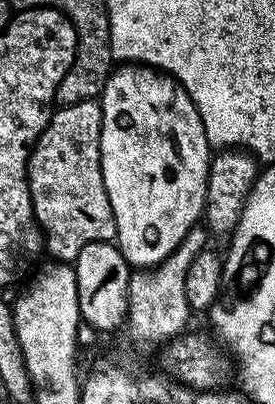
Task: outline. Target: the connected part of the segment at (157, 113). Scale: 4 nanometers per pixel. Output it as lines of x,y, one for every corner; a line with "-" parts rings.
120,63
112,71
111,77
107,79
107,84
103,88
101,103
103,105
101,174
105,178
105,194
109,194
109,206
113,206
117,247
119,253
127,259
127,263
132,269
153,268
165,258
169,258
169,254
173,254
173,250
177,250
181,238
185,238
185,234
189,234
189,230
200,223
207,202
207,172
211,169
213,149
207,142
207,131
201,122
201,114
197,114
197,106
193,102
193,98
189,98
189,94
179,86
179,81
175,77
160,72
157,68
149,68
146,64

